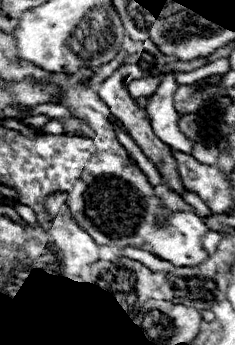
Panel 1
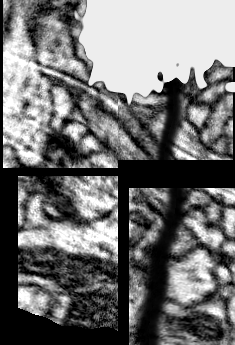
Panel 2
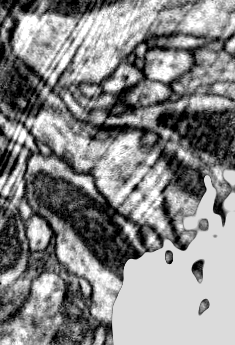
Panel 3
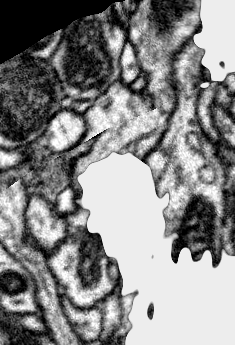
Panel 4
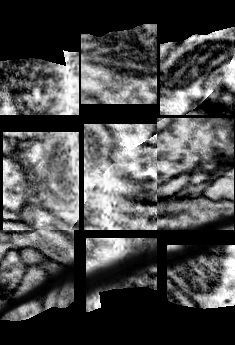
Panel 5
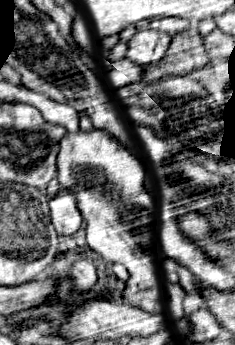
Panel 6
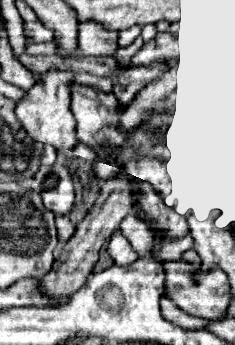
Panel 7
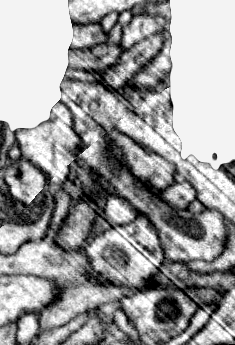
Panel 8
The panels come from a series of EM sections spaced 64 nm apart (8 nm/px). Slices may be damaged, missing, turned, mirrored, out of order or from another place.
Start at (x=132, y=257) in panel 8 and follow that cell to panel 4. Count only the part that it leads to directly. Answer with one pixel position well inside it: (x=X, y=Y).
(x=46, y=227)

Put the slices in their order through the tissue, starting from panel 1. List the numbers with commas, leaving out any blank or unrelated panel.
1, 5, 2, 7, 8, 4, 6, 3

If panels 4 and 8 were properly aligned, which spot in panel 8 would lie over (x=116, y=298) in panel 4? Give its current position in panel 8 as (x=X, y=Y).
(x=222, y=214)

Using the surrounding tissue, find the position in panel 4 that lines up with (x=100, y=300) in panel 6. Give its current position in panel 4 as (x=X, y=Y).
(x=21, y=193)

